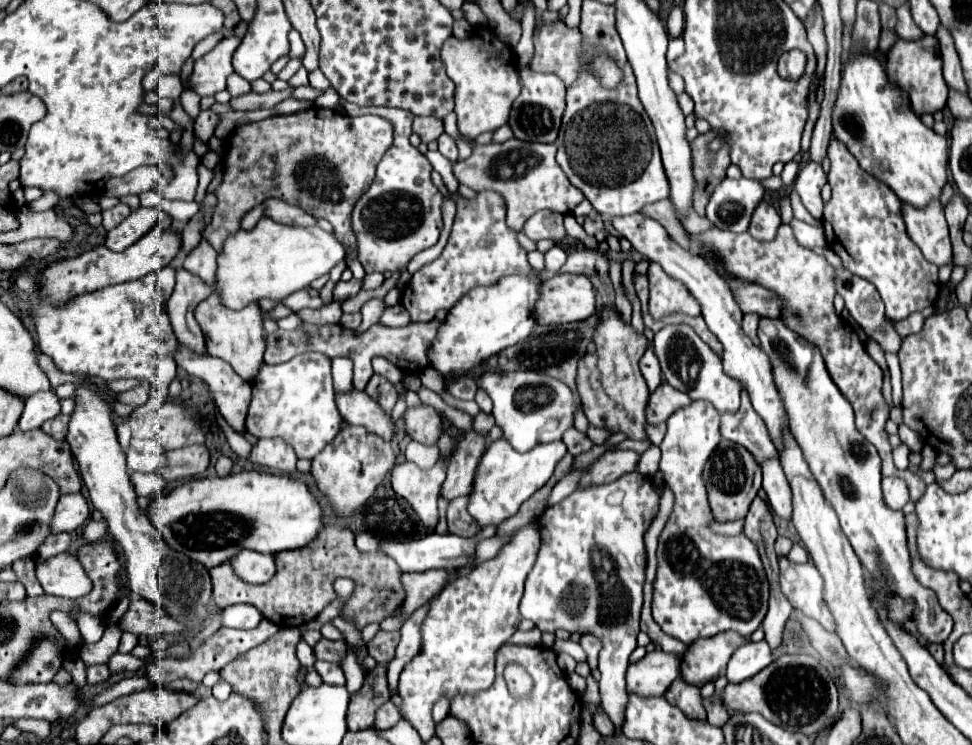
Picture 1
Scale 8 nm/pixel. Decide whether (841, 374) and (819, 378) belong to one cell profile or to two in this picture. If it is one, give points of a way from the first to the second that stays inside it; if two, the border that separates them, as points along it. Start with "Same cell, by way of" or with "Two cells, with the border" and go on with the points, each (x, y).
Two cells, with the border (780, 318), (790, 330), (818, 346), (834, 384), (836, 384), (843, 397), (850, 402), (854, 409), (856, 430), (859, 430), (860, 434), (875, 447)

